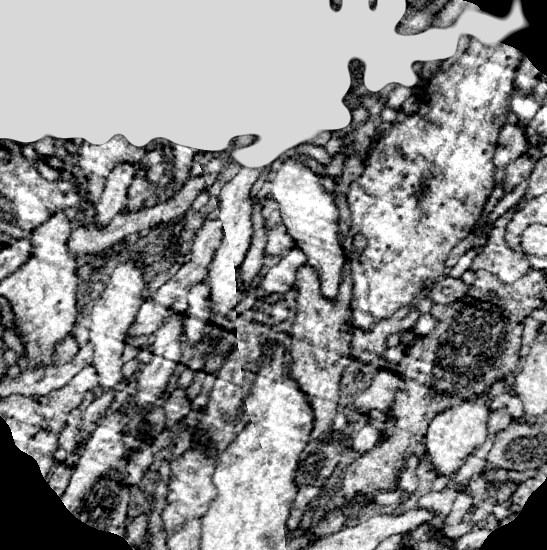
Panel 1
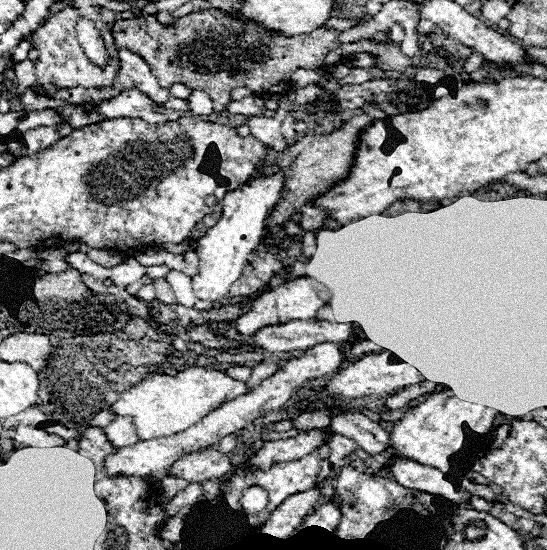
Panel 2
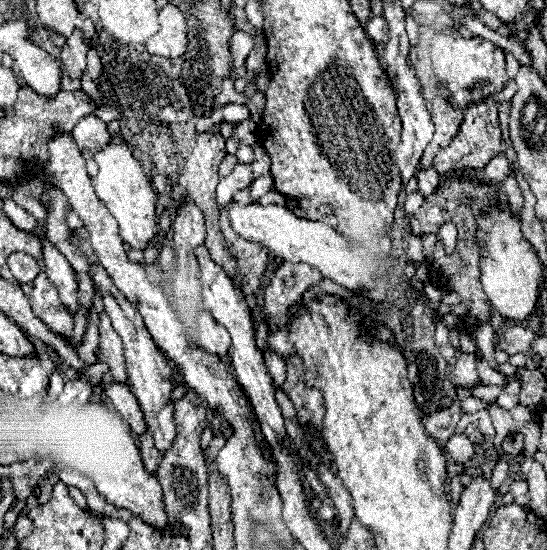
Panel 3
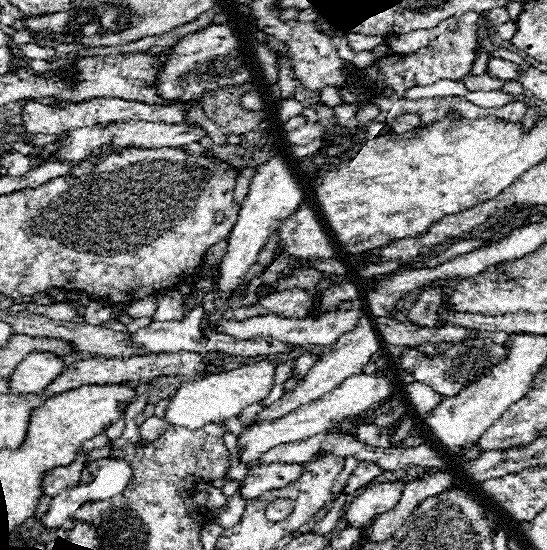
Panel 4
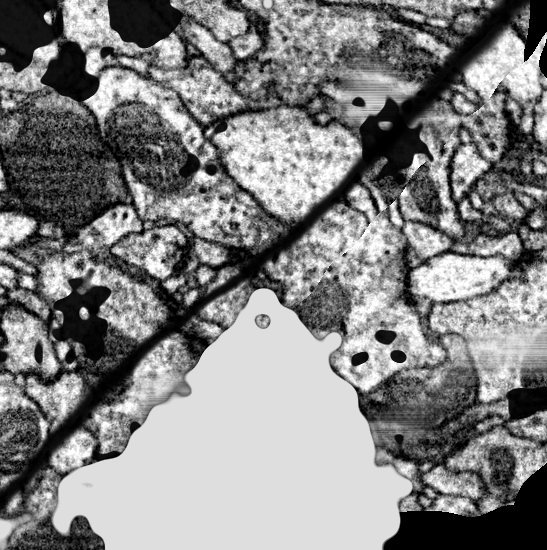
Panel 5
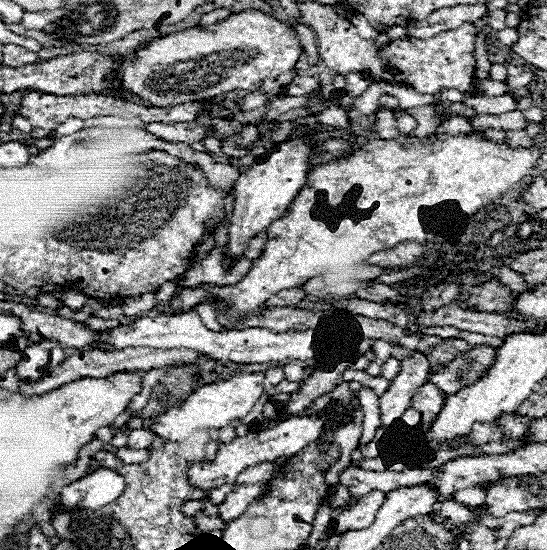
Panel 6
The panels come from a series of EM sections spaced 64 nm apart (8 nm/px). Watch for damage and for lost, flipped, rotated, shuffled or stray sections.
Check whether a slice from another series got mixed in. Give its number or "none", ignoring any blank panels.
5

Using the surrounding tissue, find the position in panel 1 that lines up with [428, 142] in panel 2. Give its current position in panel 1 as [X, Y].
[271, 447]

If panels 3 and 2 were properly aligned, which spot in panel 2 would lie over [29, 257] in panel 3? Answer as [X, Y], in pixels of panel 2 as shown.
[247, 492]

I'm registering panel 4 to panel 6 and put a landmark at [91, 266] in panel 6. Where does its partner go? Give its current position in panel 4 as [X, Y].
[94, 270]

